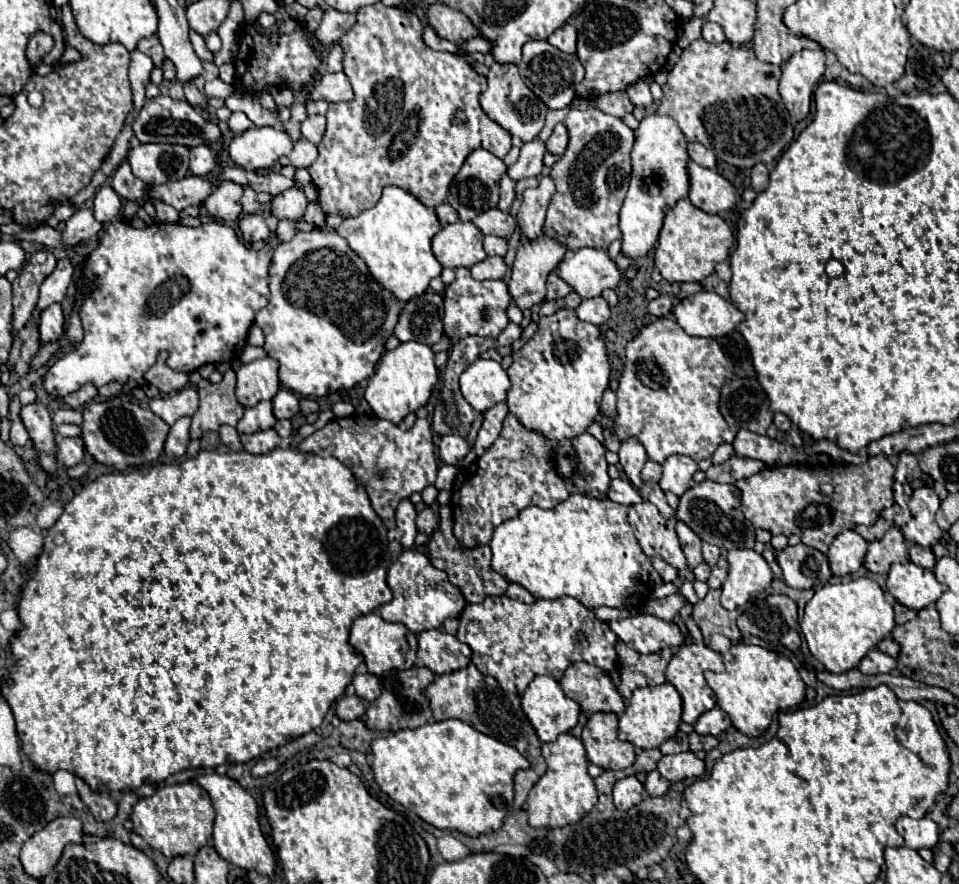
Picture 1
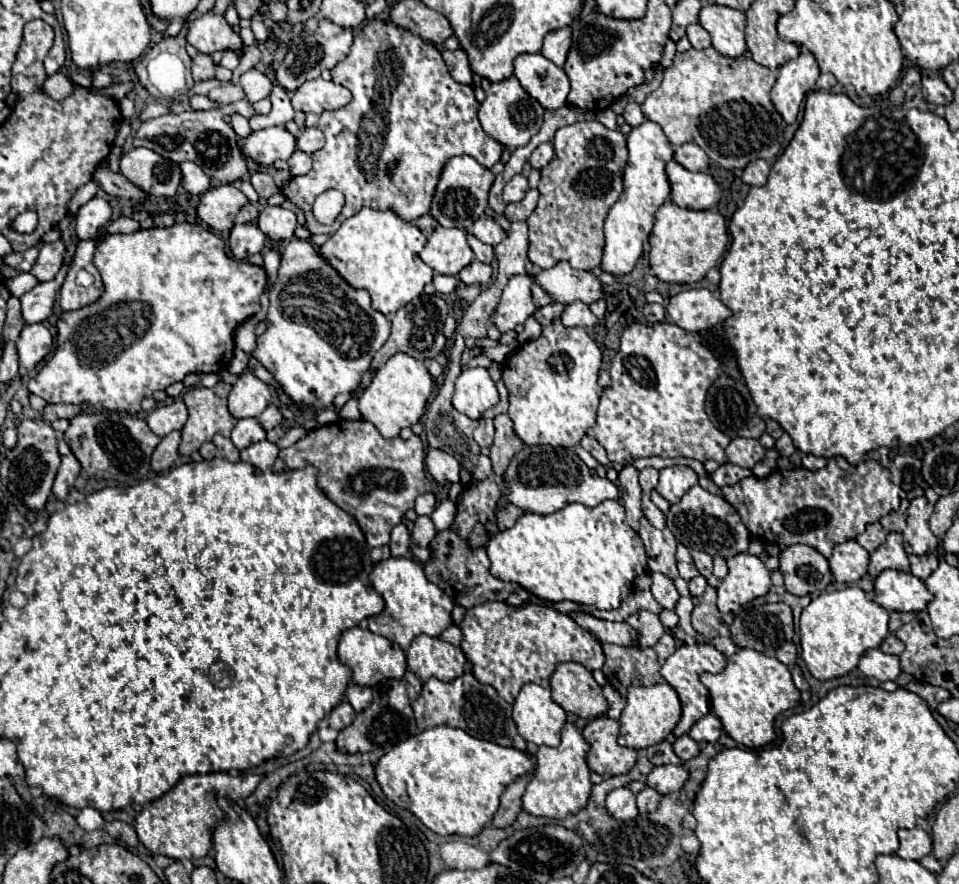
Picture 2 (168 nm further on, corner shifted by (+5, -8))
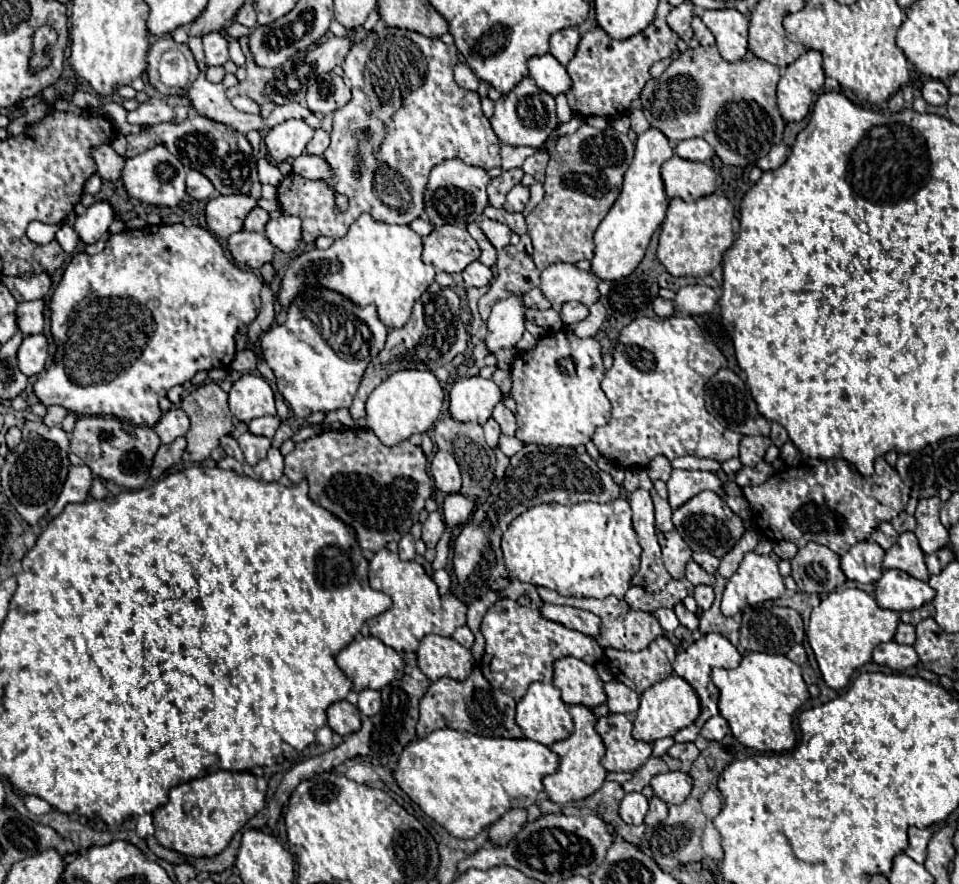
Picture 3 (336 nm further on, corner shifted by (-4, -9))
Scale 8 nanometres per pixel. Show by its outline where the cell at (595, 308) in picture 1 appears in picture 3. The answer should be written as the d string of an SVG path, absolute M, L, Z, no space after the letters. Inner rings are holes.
M577 301L565 303L565 305L561 307L561 319L563 319L565 325L579 323L579 321L583 321L587 315L589 315L589 307L583 305L583 303L577 303Z

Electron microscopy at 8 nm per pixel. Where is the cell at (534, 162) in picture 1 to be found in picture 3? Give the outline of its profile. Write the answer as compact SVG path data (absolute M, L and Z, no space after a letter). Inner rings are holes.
M515 185L509 193L507 193L507 201L505 201L505 209L507 211L523 211L523 207L527 205L529 201L529 187L525 185Z

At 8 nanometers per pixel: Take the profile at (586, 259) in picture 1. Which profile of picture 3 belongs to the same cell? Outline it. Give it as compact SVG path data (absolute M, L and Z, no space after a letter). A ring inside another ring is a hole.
M553 263L547 267L541 273L541 291L553 305L579 301L589 307L599 301L597 277L573 263Z

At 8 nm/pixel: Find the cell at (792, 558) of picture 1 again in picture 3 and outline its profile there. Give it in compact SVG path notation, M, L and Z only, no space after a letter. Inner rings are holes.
M819 543L801 547L795 559L791 559L791 565L791 577L803 593L831 593L847 581L839 567L839 555Z

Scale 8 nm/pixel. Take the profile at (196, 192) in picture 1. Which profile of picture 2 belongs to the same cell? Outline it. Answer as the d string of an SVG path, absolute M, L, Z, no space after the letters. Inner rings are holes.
M100 162L100 166L94 172L94 182L100 184L100 188L104 192L108 192L110 196L116 198L126 198L126 200L144 200L146 194L142 190L136 190L136 186L132 186L132 182L128 182L128 178L124 178L120 172L112 172L106 162Z

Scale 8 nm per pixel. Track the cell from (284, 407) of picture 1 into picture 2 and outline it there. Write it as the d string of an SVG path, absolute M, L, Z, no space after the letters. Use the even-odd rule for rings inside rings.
M270 404L270 406L268 406L256 420L260 422L260 426L262 426L264 430L272 430L272 428L280 426L280 422L282 422L282 414L278 412L278 408L276 408L274 404Z

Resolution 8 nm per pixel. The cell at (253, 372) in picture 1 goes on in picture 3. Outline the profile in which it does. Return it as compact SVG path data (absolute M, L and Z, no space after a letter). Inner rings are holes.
M245 373L233 383L229 391L229 409L243 423L263 415L277 415L269 383L255 373Z

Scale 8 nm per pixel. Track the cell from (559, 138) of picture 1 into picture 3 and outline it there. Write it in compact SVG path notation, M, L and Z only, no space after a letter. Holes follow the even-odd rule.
M539 151L531 157L525 159L523 163L523 171L529 173L529 175L537 175L537 173L545 173L545 167L547 167L547 161L549 161L549 151Z

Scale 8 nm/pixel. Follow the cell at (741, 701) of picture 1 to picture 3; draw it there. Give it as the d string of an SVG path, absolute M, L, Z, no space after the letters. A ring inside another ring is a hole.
M749 653L737 669L713 669L713 683L719 689L719 713L727 719L735 739L749 749L783 753L793 749L793 715L809 699L801 667L785 655Z

